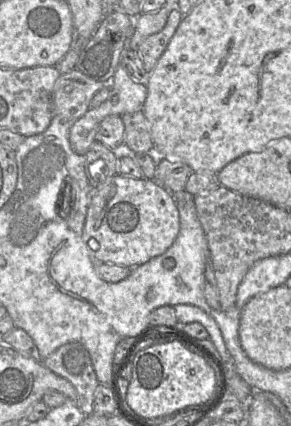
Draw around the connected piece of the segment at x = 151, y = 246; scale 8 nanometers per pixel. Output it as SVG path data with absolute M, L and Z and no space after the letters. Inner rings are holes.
M115 175L106 185L94 190L83 228L83 242L96 263L130 269L165 253L180 230L175 196L154 179L135 179Z

